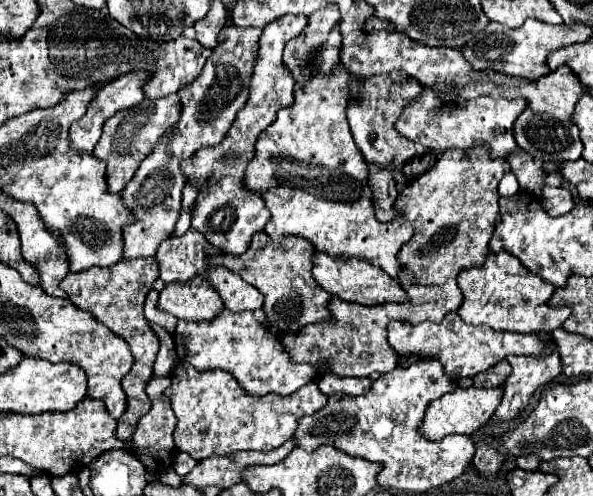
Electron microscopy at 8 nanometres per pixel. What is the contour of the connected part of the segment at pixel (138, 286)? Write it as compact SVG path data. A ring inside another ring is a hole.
M134 258L134 260L122 260L116 266L108 266L108 268L92 268L92 270L84 270L80 274L68 274L60 284L60 288L68 294L68 298L76 306L92 312L96 316L96 320L100 320L102 324L108 324L108 328L116 336L130 342L136 362L122 380L122 388L128 396L128 408L122 414L122 418L118 420L116 436L120 440L132 438L138 418L142 418L152 406L148 394L144 392L144 386L152 378L152 368L154 368L154 360L156 360L160 342L158 342L156 332L150 328L150 322L144 316L144 300L146 300L146 294L152 290L152 284L158 276L160 276L160 272L158 272L156 258Z

